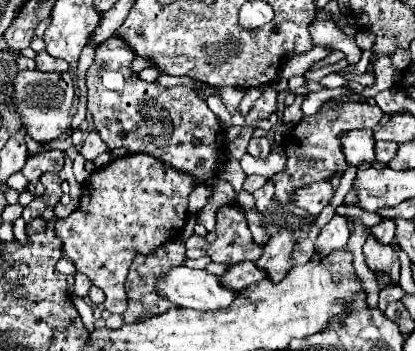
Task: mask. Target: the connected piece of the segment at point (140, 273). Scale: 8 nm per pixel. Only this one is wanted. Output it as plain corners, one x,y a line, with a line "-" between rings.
173,239
173,241
167,241
151,255
137,255
125,283
129,303
145,309
173,307
167,299
159,299
159,293
155,291
155,275
163,275
163,271
171,271
175,263
183,265
187,261
185,251
187,251
185,241

